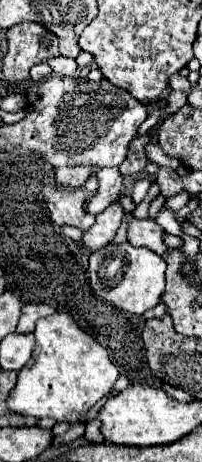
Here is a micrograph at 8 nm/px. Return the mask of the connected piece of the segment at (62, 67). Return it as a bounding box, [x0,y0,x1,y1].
[49,55,77,77]

